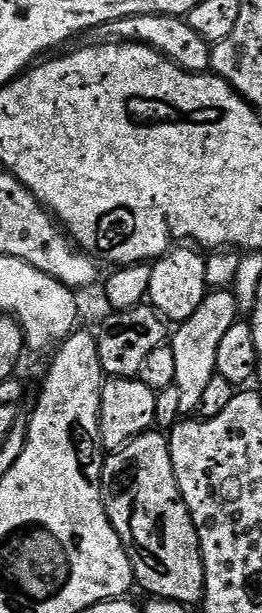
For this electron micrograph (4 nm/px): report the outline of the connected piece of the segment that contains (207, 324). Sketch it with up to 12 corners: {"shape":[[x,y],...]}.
{"shape":[[229,291],[206,292],[172,330],[182,414],[217,376],[219,343],[239,320]]}

